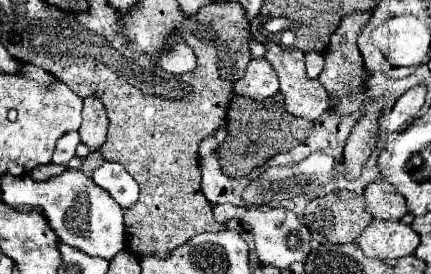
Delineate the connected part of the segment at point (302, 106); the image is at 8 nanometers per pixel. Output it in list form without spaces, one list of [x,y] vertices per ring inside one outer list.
[[[256,17],[256,21],[250,25],[252,33],[256,35],[256,39],[260,39],[260,43],[268,45],[268,61],[270,65],[274,67],[278,79],[280,79],[280,93],[284,95],[286,99],[286,111],[294,117],[302,117],[302,119],[310,119],[314,121],[316,117],[320,117],[324,111],[328,111],[330,107],[330,99],[328,99],[328,93],[326,89],[322,87],[322,83],[318,79],[308,79],[306,77],[306,69],[304,69],[304,52],[298,48],[282,49],[280,45],[268,41],[266,37],[260,35],[260,27],[262,27],[262,17]]]

